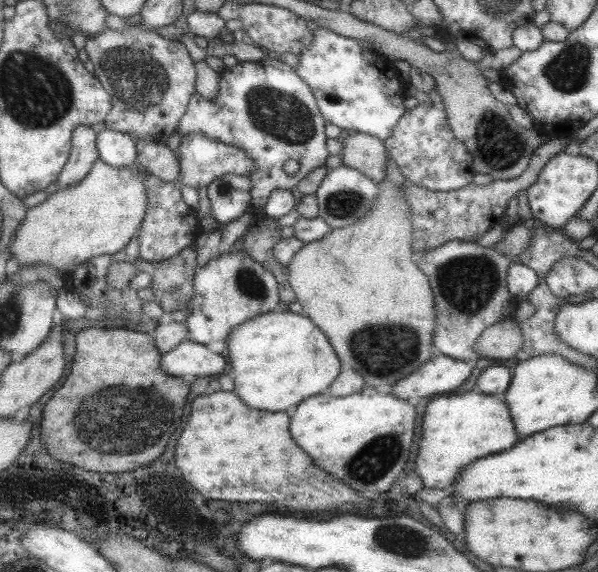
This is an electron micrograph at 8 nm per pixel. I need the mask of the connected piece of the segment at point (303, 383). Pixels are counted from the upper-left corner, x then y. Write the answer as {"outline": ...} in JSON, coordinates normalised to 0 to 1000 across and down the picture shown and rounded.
{"outline":[[[457,542],[426,552],[410,565],[393,570],[376,594],[380,626],[386,645],[381,657],[390,666],[393,691],[416,713],[438,719],[467,720],[497,710],[510,696],[542,689],[557,663],[567,654],[572,636],[560,619],[547,587],[510,549],[495,549],[487,544]]]}

